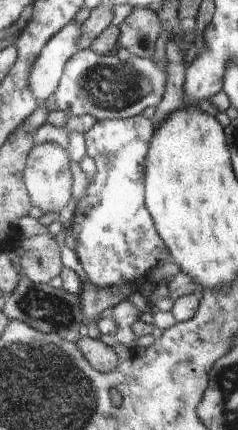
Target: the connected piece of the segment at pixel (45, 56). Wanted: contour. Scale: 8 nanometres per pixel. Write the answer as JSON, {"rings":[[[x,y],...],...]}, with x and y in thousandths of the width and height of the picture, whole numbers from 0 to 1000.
{"rings":[[[307,44],[181,107],[134,151],[130,179],[118,181],[118,200],[155,240],[202,235],[231,219],[282,140],[328,121],[328,93],[345,88],[336,79],[345,51],[328,53]]]}

